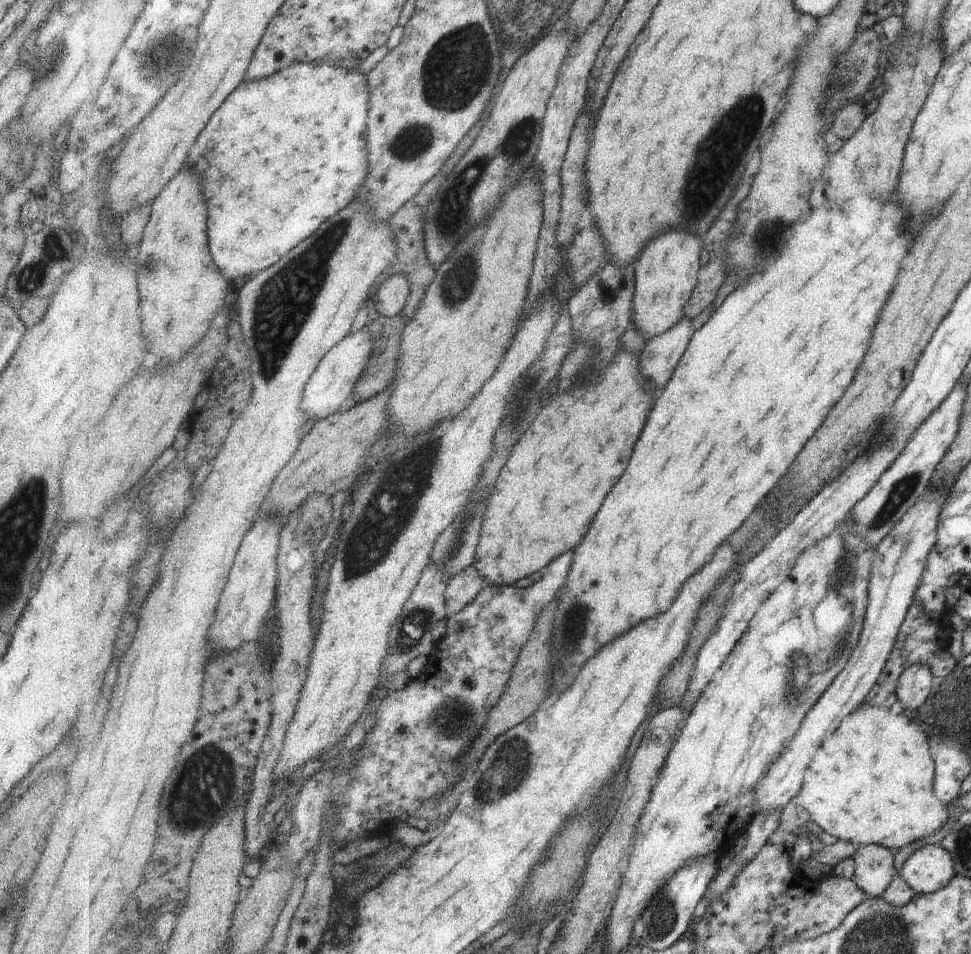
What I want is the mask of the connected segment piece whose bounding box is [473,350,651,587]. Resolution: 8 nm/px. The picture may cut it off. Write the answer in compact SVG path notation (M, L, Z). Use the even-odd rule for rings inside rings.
M621 350L603 378L597 381L597 386L589 384L571 394L557 392L555 402L539 414L535 426L523 436L523 442L515 445L515 454L511 454L489 500L473 564L488 585L514 586L517 580L527 578L537 570L545 570L555 559L581 544L589 532L589 524L601 510L603 500L629 466L635 442L651 412L651 396L643 392L641 382L644 379L638 371L639 365L640 356Z

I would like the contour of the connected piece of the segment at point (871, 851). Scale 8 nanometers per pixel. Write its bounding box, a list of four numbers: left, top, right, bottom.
[853,845,895,897]

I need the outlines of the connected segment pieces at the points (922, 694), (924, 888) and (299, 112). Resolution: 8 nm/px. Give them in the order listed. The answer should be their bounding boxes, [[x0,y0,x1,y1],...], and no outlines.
[[894,665,932,717],[899,844,955,895],[187,61,370,280]]

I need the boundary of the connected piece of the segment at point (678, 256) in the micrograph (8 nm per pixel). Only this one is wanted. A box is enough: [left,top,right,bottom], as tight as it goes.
[633,230,705,342]

